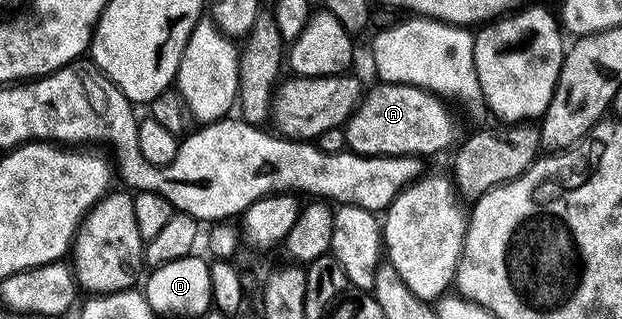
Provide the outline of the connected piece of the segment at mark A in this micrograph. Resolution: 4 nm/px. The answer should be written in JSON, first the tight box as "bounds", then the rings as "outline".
{"bounds":[344,83,458,158],"outline":[[[382,83],[378,87],[362,99],[344,127],[348,151],[356,156],[430,158],[458,143],[457,124],[449,113],[450,105],[444,99],[413,85]]]}

